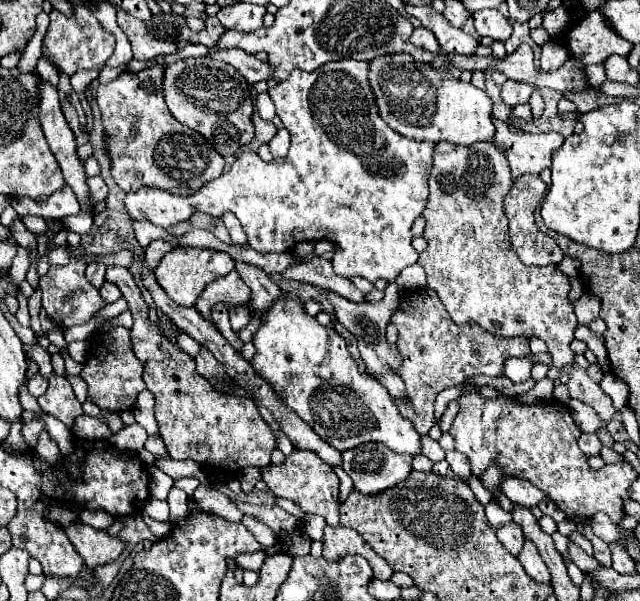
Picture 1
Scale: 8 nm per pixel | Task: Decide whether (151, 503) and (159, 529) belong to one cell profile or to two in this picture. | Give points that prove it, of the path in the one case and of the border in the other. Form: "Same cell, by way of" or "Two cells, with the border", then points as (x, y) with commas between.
Two cells, with the border (143, 515), (149, 516), (150, 518), (153, 518), (157, 521), (169, 521)

